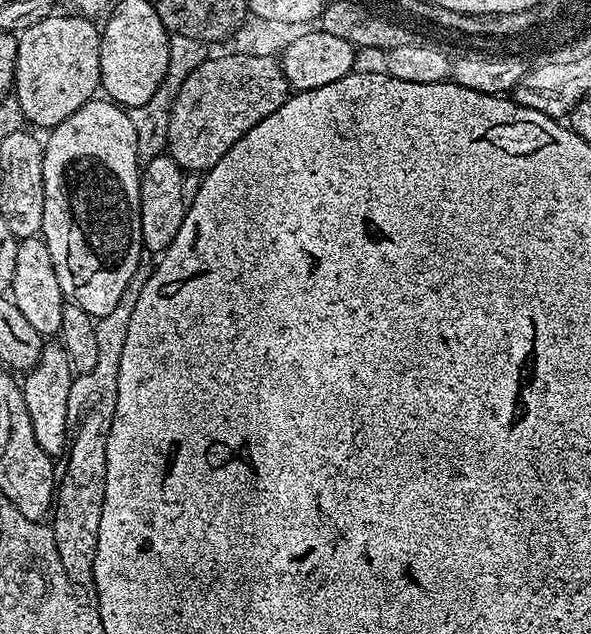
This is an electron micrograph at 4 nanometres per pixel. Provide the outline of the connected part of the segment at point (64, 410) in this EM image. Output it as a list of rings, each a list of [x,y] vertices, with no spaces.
[[[56,341],[45,342],[40,360],[22,379],[26,409],[30,409],[30,425],[34,425],[34,437],[45,453],[53,457],[63,456],[70,443],[68,402],[72,399],[72,379],[74,372],[68,363],[68,355]]]

